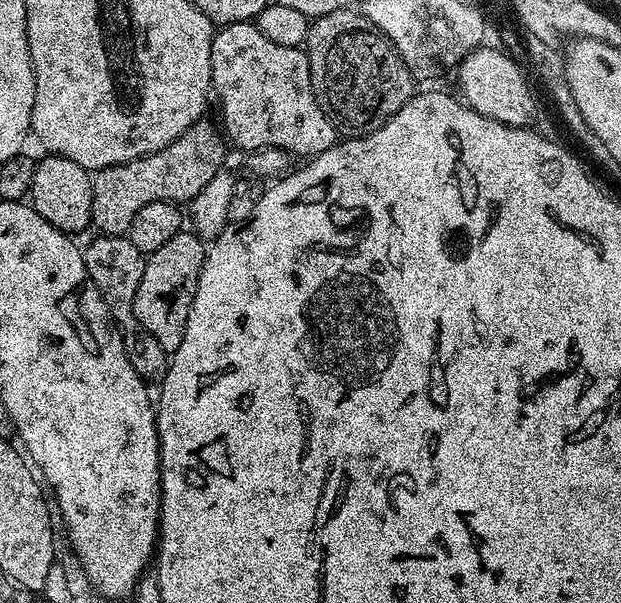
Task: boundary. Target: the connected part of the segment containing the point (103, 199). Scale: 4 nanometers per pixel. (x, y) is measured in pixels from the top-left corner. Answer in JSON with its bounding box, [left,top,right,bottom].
[91,119,225,237]

